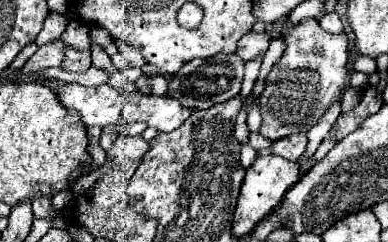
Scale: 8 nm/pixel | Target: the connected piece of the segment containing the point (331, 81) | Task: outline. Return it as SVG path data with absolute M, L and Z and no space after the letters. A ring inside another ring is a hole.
M286 17L280 23L280 37L286 43L286 51L270 69L264 91L260 95L262 127L260 135L270 141L280 137L310 131L320 117L340 99L348 87L348 35L346 33L326 33L318 21L306 19L298 25L292 25Z

